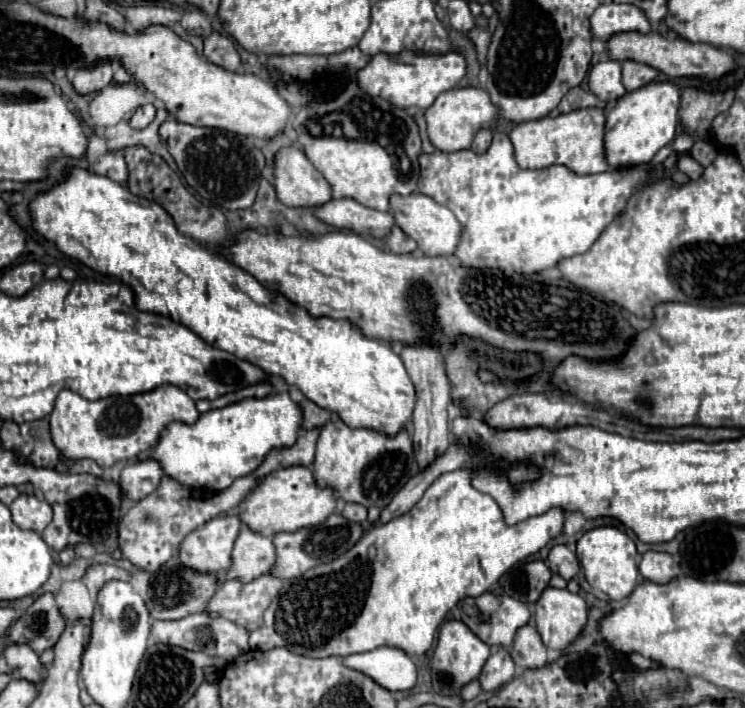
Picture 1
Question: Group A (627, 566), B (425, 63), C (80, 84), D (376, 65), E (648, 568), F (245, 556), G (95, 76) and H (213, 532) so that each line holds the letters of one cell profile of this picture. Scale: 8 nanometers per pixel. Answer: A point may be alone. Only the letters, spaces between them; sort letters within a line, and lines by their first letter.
A
B D
C G
E
F
H

